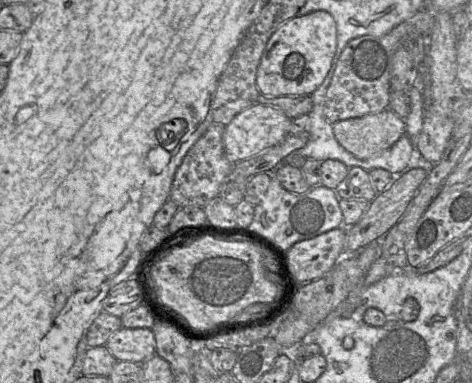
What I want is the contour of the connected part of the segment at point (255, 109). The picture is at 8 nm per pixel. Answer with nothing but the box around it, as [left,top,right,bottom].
[223,103,292,164]

